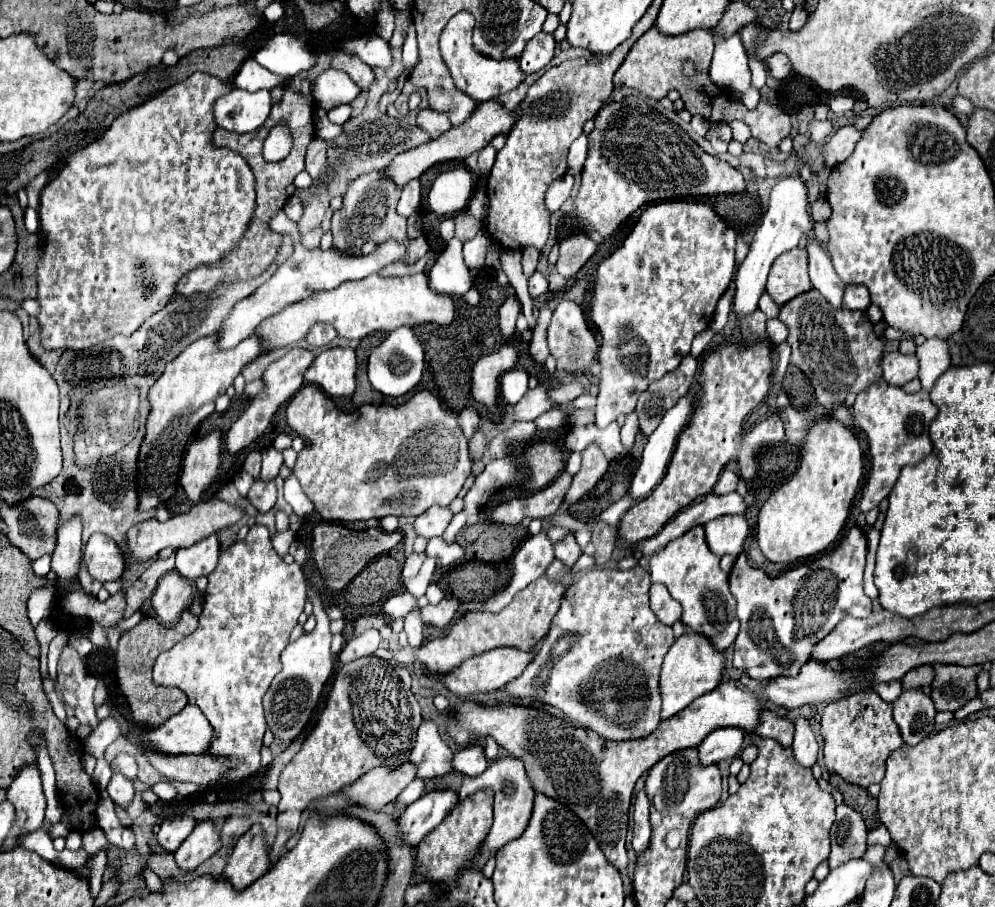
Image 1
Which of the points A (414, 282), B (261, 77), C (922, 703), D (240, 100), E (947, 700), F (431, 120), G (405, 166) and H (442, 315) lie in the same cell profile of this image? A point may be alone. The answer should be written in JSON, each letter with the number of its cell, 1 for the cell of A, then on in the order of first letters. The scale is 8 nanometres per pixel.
{"A":1,"B":2,"C":3,"D":4,"E":5,"F":6,"G":7,"H":1}

